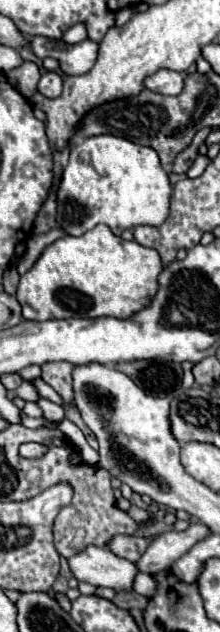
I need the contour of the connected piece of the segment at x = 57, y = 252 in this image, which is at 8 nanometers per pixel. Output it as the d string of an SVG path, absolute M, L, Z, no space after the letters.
M95 226L83 236L63 236L49 244L35 264L21 276L17 286L17 300L23 306L25 320L47 320L47 318L97 318L97 316L113 316L113 318L129 318L131 314L149 306L155 290L159 288L157 276L163 270L159 254L155 250L137 244L135 240L127 242L115 236L109 226Z

